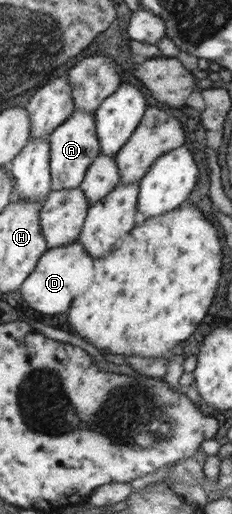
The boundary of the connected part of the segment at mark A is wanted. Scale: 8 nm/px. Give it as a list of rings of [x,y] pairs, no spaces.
[[[76,108],[74,113],[50,134],[49,139],[51,140],[52,190],[79,188],[90,166],[101,153],[96,113],[88,113],[86,110]]]

